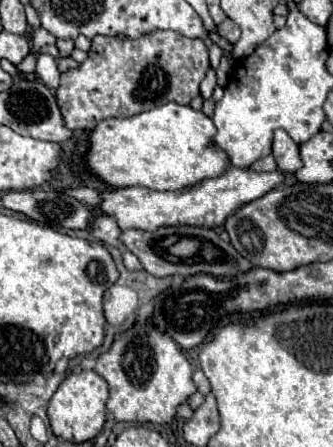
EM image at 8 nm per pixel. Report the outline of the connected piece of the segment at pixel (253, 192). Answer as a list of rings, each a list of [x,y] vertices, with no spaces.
[[[229,167],[223,175],[215,179],[201,181],[193,187],[181,189],[181,191],[155,191],[147,187],[125,187],[115,191],[103,193],[103,203],[99,209],[111,217],[117,219],[119,227],[125,229],[143,229],[143,231],[155,231],[165,225],[195,225],[195,227],[219,227],[225,223],[225,219],[241,205],[251,203],[277,185],[281,185],[285,179],[285,173],[281,169],[269,171],[269,173],[257,173],[249,167]]]

